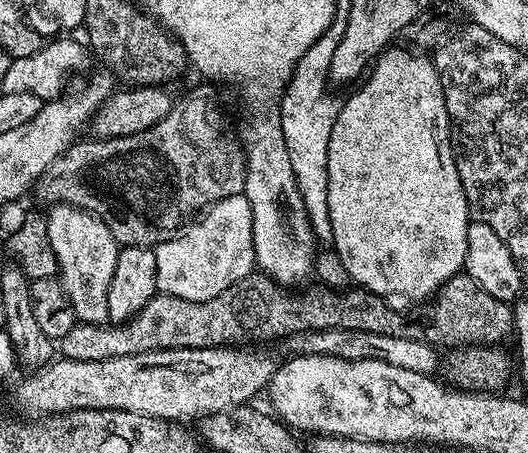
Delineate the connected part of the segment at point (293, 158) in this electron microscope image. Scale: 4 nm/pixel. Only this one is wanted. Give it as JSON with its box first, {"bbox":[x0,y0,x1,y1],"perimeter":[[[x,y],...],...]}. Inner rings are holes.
{"bbox":[282,31,341,243],"perimeter":[[[327,31],[304,51],[300,63],[296,63],[296,71],[292,79],[282,92],[282,130],[284,131],[284,143],[288,147],[288,159],[292,163],[292,175],[296,175],[296,187],[300,191],[300,199],[304,199],[304,207],[308,211],[310,226],[314,229],[315,238],[322,243],[332,242],[332,223],[328,215],[328,139],[332,135],[332,123],[336,123],[339,102],[326,97],[326,85],[330,75],[332,63],[332,51],[336,51],[336,43],[340,43],[341,32]]]}

